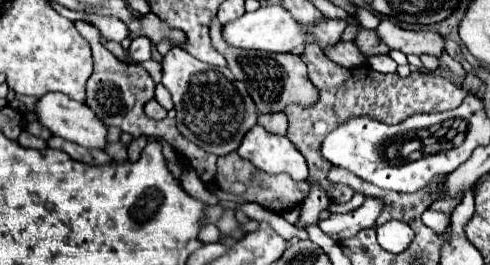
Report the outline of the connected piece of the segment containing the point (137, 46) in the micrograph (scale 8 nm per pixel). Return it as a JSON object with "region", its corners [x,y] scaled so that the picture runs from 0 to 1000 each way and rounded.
{"region":[[[276,140],[259,185],[259,208],[263,208],[263,223],[255,238],[267,238],[267,245],[304,230],[308,223],[308,155],[300,140]]]}

